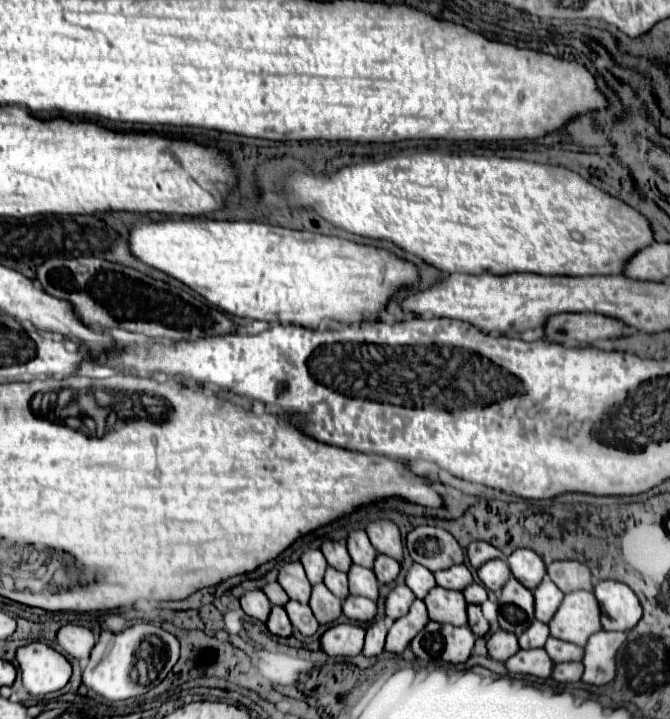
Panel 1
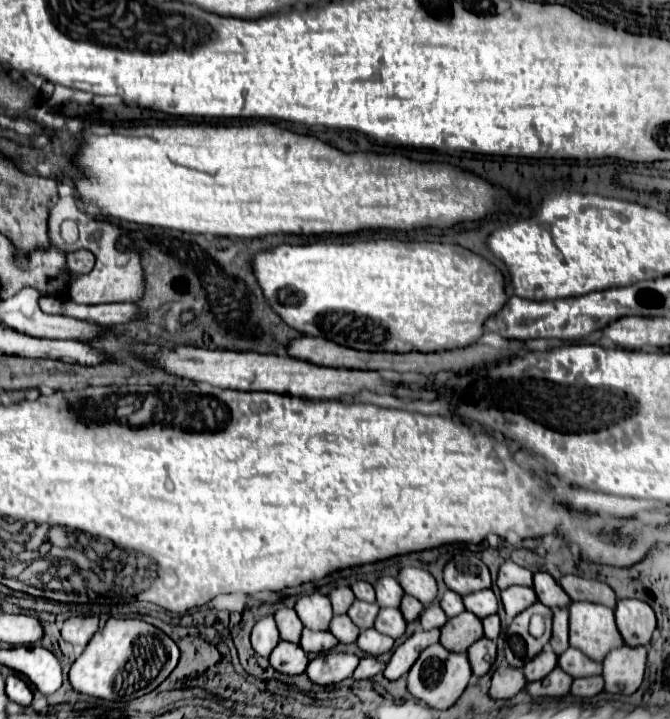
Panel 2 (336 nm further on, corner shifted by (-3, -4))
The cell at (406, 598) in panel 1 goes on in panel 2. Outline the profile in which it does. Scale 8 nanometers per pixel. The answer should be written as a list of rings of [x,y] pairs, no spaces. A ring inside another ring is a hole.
[[[430,605],[430,607],[426,607],[424,611],[422,611],[422,615],[420,615],[420,625],[422,625],[422,629],[434,629],[434,627],[442,627],[444,623],[446,623],[446,613],[440,609],[440,605],[436,607],[436,605]]]

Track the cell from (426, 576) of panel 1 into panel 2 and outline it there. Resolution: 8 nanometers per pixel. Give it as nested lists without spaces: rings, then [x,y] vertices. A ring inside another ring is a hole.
[[[450,589],[442,595],[442,599],[440,599],[438,603],[440,603],[440,607],[444,609],[444,613],[446,613],[448,617],[454,617],[454,615],[458,615],[458,613],[462,613],[462,611],[464,611],[462,597],[460,597],[458,593],[450,591]]]

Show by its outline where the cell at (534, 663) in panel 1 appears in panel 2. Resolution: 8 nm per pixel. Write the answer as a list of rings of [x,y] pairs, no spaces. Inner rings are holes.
[[[554,667],[554,671],[546,675],[546,679],[526,683],[526,691],[532,697],[562,697],[570,691],[570,685],[572,685],[572,677],[566,675],[560,667]]]

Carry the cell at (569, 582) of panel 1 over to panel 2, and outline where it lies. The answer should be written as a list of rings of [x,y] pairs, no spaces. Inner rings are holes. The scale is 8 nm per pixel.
[[[564,575],[560,579],[562,589],[568,593],[572,601],[590,601],[590,603],[602,603],[610,609],[616,607],[616,595],[614,591],[596,579],[584,579],[578,575]]]

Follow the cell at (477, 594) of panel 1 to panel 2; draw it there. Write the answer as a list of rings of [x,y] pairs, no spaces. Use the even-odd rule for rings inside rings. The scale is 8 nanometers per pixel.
[[[488,615],[486,619],[482,619],[482,625],[484,625],[484,635],[488,639],[496,639],[498,633],[500,633],[500,619],[498,615]]]

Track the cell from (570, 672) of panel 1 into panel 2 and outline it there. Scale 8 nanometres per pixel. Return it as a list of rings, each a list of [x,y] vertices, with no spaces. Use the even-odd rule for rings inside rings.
[[[594,675],[594,677],[574,679],[570,693],[576,695],[576,697],[594,697],[602,689],[604,689],[604,679],[600,675]]]

